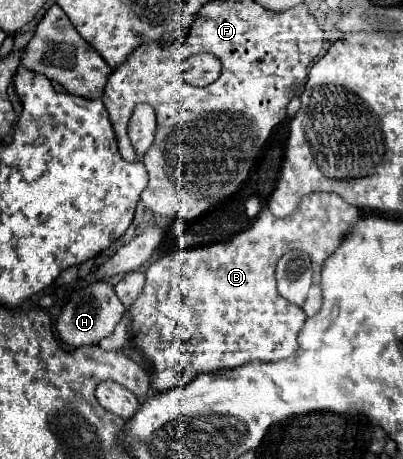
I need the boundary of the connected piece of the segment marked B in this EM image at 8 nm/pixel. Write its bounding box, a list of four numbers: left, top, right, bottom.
[128,193,362,393]

